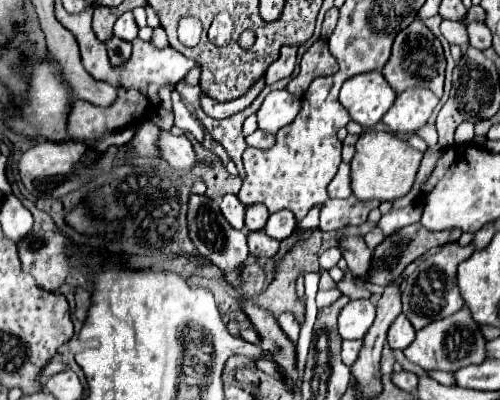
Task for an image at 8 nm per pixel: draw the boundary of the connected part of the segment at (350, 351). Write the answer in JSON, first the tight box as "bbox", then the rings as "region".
{"bbox":[342,340,362,366],"region":[[[342,340],[342,362],[346,366],[352,366],[352,362],[356,362],[362,344],[362,340]]]}

